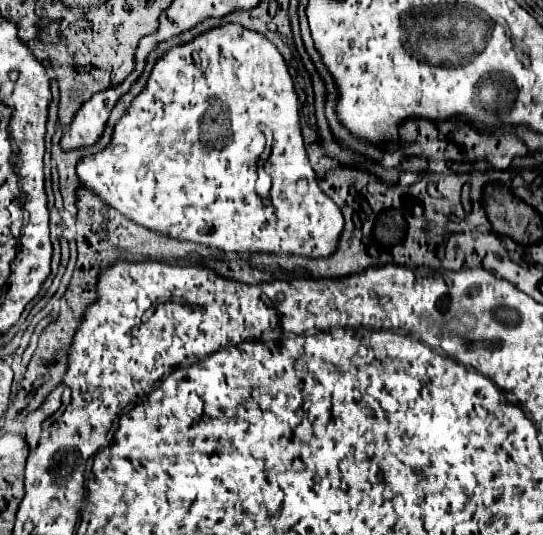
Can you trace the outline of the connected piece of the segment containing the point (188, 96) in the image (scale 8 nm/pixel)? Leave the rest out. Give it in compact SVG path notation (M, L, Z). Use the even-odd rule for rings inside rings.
M222 24L222 26L216 26L216 28L208 28L202 34L198 34L196 38L192 38L190 42L184 42L184 44L178 44L178 46L166 50L156 60L144 90L132 100L130 108L116 122L110 144L94 156L80 158L80 162L76 164L76 174L78 174L80 182L88 190L92 190L104 204L118 210L120 214L124 214L126 218L130 218L138 226L144 226L146 230L152 230L156 234L168 236L168 238L178 240L178 242L198 242L202 246L218 248L222 252L302 256L302 258L312 258L314 260L314 258L332 256L336 252L340 234L344 230L344 216L342 216L340 208L320 190L316 174L314 174L314 170L308 162L304 142L302 142L302 134L300 134L300 122L298 122L298 96L294 92L294 84L292 84L292 78L290 78L288 68L284 64L284 58L280 56L276 46L270 40L266 40L264 34L258 34L258 32L248 30L244 26L238 26L238 24ZM268 138L272 138L272 148L270 148L270 156L264 160L264 166L268 166L268 170L274 170L274 174L270 174L272 190L270 190L268 197L258 198L255 192L256 176L258 176L256 174L256 162L258 162L258 156L262 154Z

